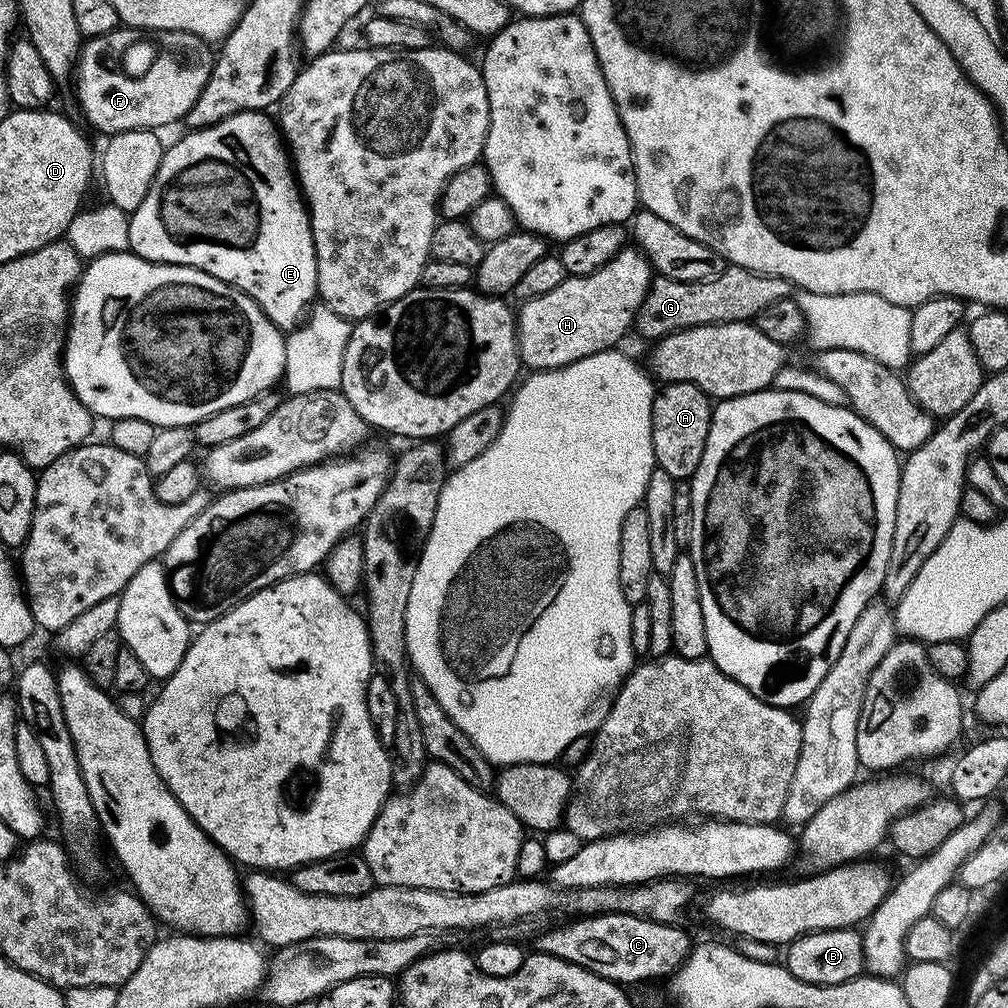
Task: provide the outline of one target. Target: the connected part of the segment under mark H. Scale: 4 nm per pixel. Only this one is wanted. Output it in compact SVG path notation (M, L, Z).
M625 246L617 256L610 258L610 262L606 262L606 266L602 266L602 270L594 270L594 274L585 276L569 276L562 286L554 286L550 294L523 301L516 316L516 340L520 343L521 365L528 370L561 368L587 356L615 349L619 345L616 343L627 332L633 331L636 315L653 279L654 269L648 257L639 247Z

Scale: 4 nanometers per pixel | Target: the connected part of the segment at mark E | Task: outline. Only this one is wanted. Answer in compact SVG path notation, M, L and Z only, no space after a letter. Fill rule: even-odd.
M236 112L209 128L200 128L189 136L181 138L177 144L169 143L164 150L164 157L158 166L158 174L146 194L142 198L142 206L130 213L129 217L129 249L134 256L141 256L155 264L181 264L202 270L214 278L227 284L233 284L242 290L261 308L264 313L281 330L291 330L305 319L310 305L317 299L316 294L316 251L312 237L312 222L308 218L308 206L301 193L300 185L294 175L285 141L277 121L260 112Z

